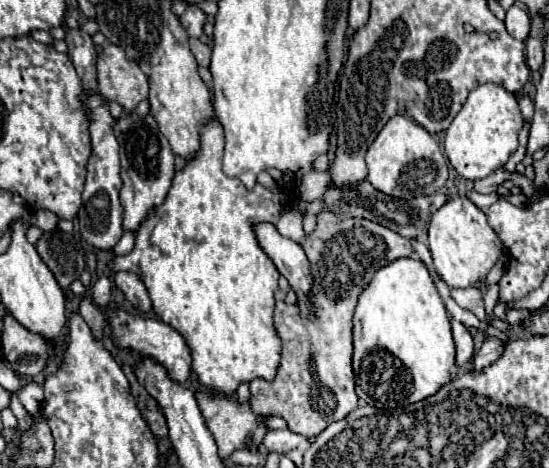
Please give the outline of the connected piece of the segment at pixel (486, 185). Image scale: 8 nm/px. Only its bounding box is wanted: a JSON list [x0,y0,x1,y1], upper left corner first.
[473,170,511,194]

